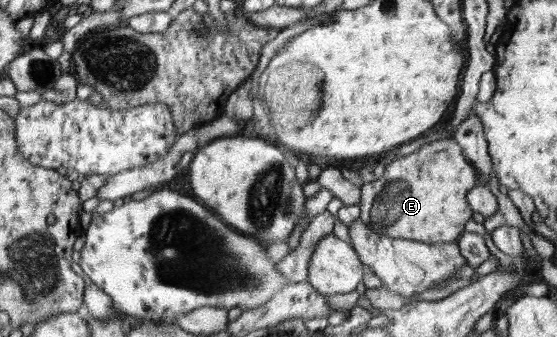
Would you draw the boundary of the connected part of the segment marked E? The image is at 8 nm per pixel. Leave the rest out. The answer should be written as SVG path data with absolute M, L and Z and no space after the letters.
M452 138L435 140L393 160L380 179L361 187L359 218L370 230L394 239L426 244L457 242L474 212L466 202L467 193L480 184L477 170L466 159L461 145Z

